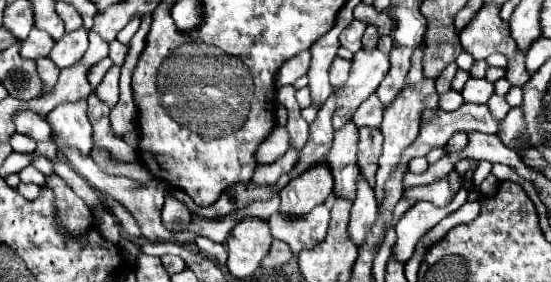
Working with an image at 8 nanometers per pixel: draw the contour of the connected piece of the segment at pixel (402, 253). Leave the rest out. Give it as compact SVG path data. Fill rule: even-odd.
M457 192L455 198L445 208L437 208L435 204L425 202L425 200L411 206L395 226L397 242L395 242L393 250L391 250L391 256L395 256L395 260L399 260L399 262L409 260L413 250L415 250L417 240L425 232L429 232L437 222L441 222L445 216L449 216L451 212L461 208L465 202L467 202L467 194Z

